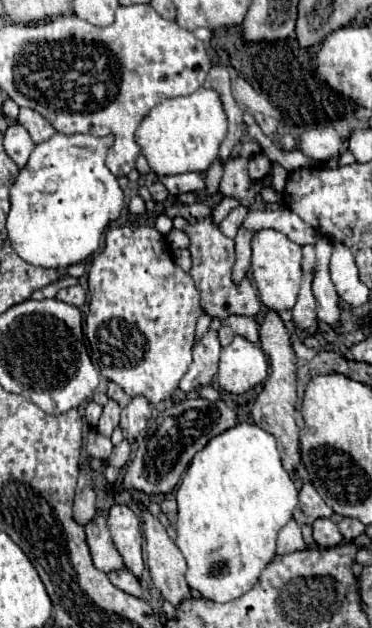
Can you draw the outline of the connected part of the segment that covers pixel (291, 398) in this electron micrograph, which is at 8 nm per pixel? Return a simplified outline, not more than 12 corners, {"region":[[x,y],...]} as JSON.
{"region":[[277,311],[259,323],[269,357],[251,417],[275,435],[283,467],[297,471],[297,357]]}

